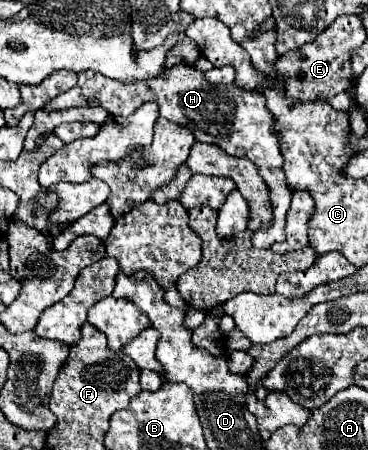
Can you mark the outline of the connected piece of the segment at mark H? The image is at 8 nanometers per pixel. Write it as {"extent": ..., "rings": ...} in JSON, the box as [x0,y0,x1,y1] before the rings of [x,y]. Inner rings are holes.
{"extent":[45,64,291,248],"rings":[[[177,64],[165,70],[165,74],[161,74],[159,78],[151,78],[147,82],[135,82],[135,84],[123,84],[123,82],[109,80],[93,72],[81,72],[79,82],[71,90],[59,94],[59,98],[53,98],[53,102],[49,102],[45,110],[61,110],[61,108],[71,108],[71,106],[101,106],[111,116],[129,116],[145,102],[157,102],[159,116],[191,130],[197,142],[217,144],[227,154],[241,156],[257,164],[259,174],[269,188],[275,220],[273,220],[273,226],[265,234],[253,236],[253,246],[271,248],[275,242],[283,242],[285,240],[285,214],[291,204],[291,190],[289,186],[285,186],[281,142],[279,142],[279,134],[273,132],[275,118],[265,106],[265,96],[261,92],[253,94],[241,88],[237,90],[237,86],[233,84],[209,84],[203,72],[187,64]]]}

